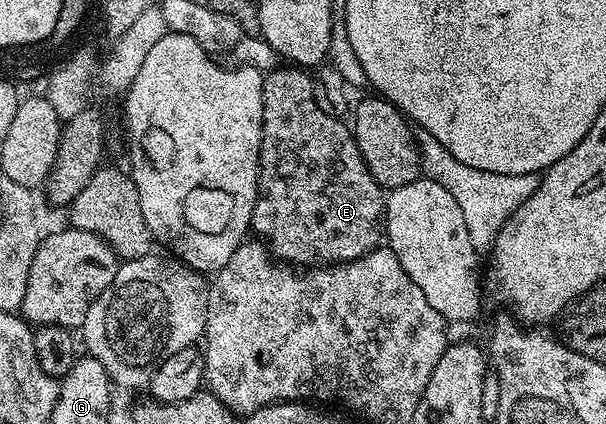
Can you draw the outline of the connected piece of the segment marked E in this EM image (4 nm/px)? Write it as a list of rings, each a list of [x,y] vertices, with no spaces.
[[[276,67],[261,79],[263,123],[252,232],[278,262],[290,267],[324,267],[354,261],[382,244],[383,190],[367,171],[352,128],[342,118],[319,111],[319,103],[313,98],[312,76],[301,67],[285,68],[289,69]]]

